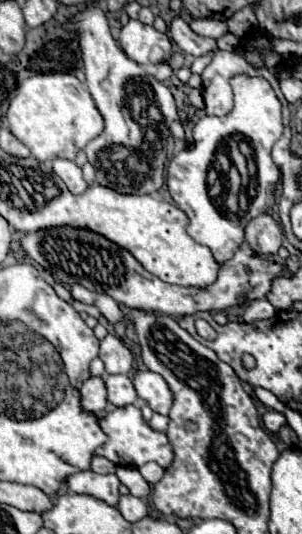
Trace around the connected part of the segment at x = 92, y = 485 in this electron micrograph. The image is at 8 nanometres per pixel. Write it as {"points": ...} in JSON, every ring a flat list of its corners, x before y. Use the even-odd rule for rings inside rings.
{"points":[[77,471,67,477,67,489,71,489,73,493,93,495,97,499,103,499,109,505,117,505,119,485,121,481,117,479,115,473,99,475,93,471]]}

